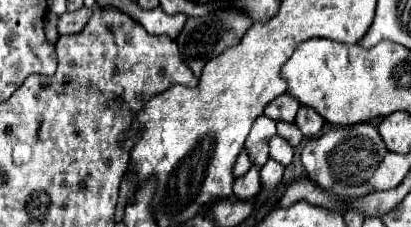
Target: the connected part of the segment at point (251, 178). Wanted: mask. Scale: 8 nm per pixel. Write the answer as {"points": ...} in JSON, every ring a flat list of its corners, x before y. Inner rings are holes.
{"points":[[251,166,251,170,245,176,237,178,233,184,233,194,241,200,255,196,259,190,261,190,261,180,259,180,259,170,255,170,255,166]]}

